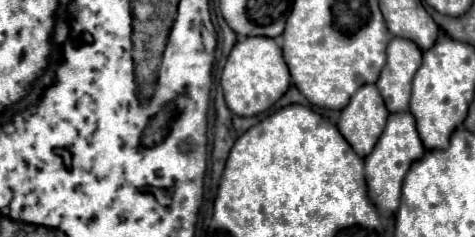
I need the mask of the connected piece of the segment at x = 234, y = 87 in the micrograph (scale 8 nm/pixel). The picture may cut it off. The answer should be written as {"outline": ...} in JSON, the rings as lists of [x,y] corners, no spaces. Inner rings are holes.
{"outline":[[[266,36],[240,38],[222,70],[222,90],[228,108],[238,116],[256,116],[268,110],[290,86],[290,72],[282,60],[282,48]]]}

